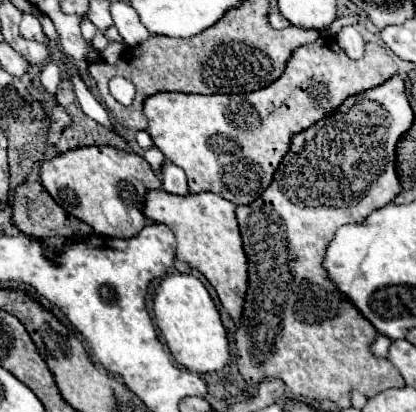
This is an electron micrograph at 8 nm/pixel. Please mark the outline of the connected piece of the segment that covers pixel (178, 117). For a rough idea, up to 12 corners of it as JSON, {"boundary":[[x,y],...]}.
{"boundary":[[369,42],[297,48],[239,96],[157,92],[153,144],[191,192],[251,204],[293,134],[397,74]]}

